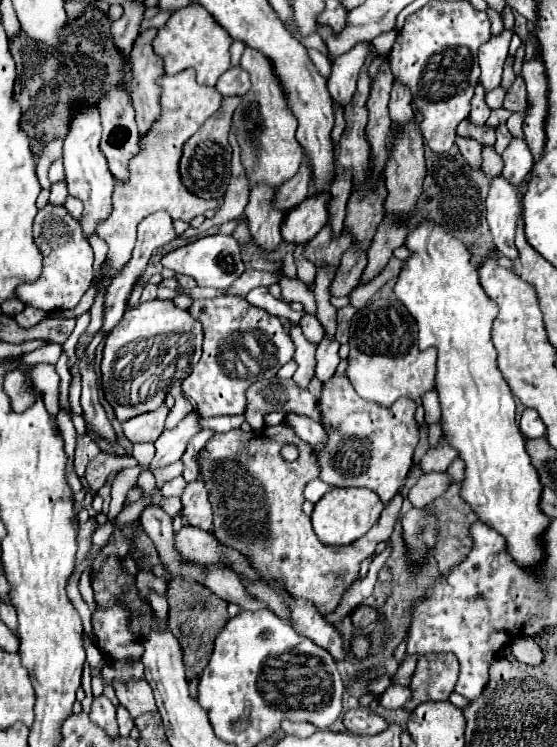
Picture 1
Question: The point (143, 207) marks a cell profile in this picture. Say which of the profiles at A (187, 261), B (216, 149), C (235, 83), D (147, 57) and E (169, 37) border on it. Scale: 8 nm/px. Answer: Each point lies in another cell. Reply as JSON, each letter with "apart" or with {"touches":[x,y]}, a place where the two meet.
{"A":"apart","B":{"touches":[181,157]},"C":{"touches":[218,91]},"D":{"touches":[160,106]},"E":{"touches":[195,77]}}

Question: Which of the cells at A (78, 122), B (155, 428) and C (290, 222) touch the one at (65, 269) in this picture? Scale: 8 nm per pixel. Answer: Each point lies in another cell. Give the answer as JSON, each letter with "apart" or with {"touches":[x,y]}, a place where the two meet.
{"A":{"touches":[81,230]},"B":"apart","C":"apart"}

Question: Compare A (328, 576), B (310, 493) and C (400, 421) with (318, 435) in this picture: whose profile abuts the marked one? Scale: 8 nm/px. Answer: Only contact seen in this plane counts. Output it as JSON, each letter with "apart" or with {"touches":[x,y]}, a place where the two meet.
{"A":{"touches":[297,435]},"B":"apart","C":{"touches":[325,434]}}

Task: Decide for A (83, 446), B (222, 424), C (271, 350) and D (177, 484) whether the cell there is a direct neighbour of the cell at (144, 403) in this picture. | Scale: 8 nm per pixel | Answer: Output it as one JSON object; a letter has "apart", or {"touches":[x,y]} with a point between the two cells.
{"A":"apart","B":"apart","C":{"touches":[201,346]},"D":"apart"}

